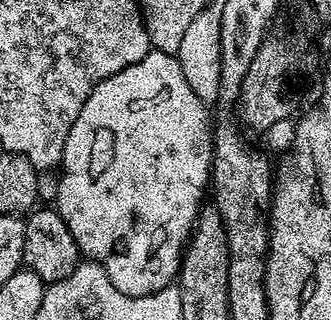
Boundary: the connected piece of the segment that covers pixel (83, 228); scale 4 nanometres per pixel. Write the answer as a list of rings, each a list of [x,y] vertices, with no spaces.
[[[150,51],[138,63],[118,71],[110,79],[102,79],[90,91],[86,103],[82,103],[82,111],[78,111],[78,119],[74,119],[74,127],[70,127],[70,135],[66,135],[66,147],[62,170],[64,174],[56,185],[56,202],[54,208],[62,215],[66,227],[70,227],[70,235],[74,235],[74,243],[78,243],[81,254],[85,258],[102,263],[108,272],[108,280],[118,291],[127,297],[145,297],[169,288],[177,280],[180,271],[180,260],[184,258],[184,247],[196,227],[196,217],[201,211],[204,189],[209,188],[212,171],[212,131],[214,125],[210,120],[210,109],[205,101],[198,99],[194,91],[190,91],[190,83],[186,83],[186,75],[182,75],[179,60],[173,54]]]

